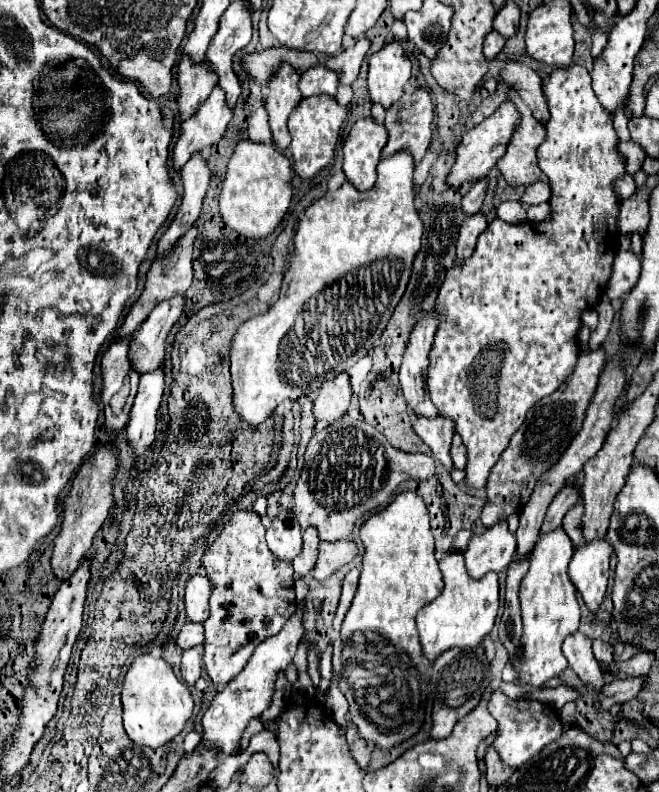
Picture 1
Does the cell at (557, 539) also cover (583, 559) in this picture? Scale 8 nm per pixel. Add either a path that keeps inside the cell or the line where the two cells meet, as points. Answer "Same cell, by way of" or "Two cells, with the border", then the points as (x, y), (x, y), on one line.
Two cells, with the border (575, 547), (574, 555), (568, 566), (568, 576), (578, 589), (579, 594)

